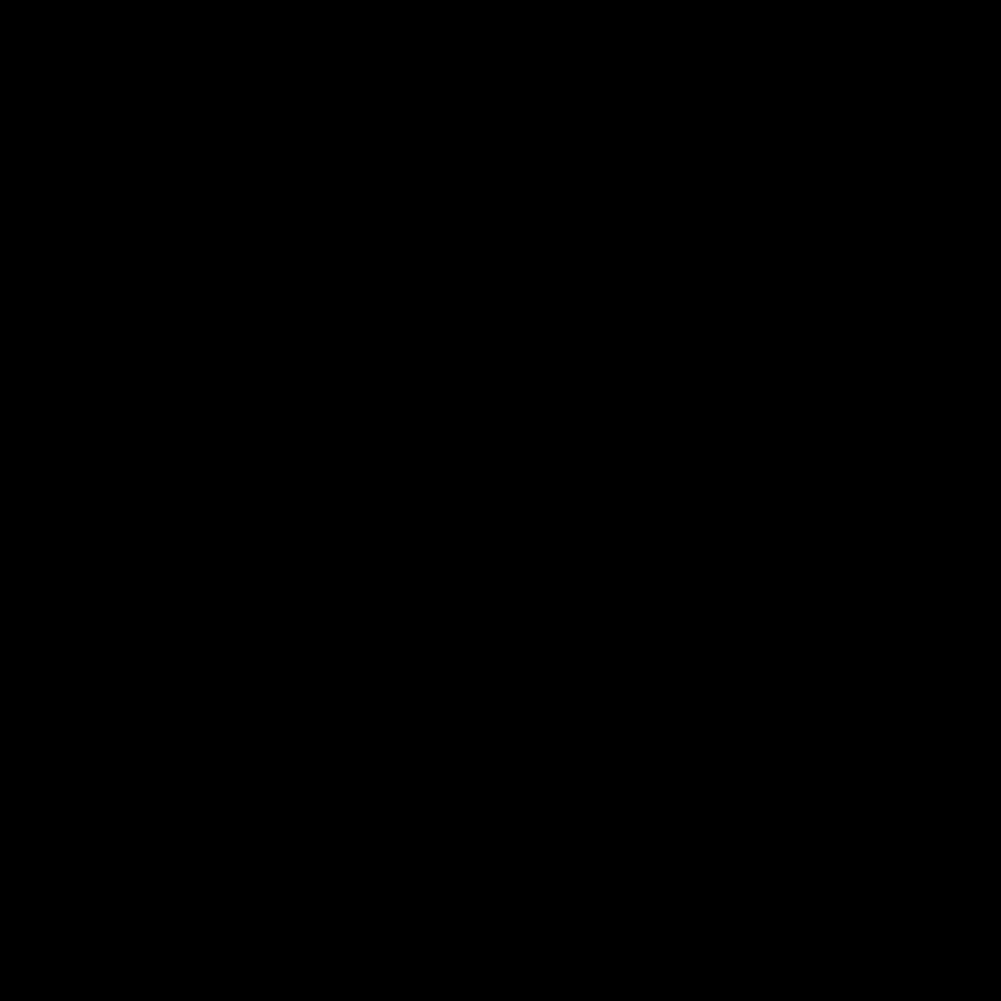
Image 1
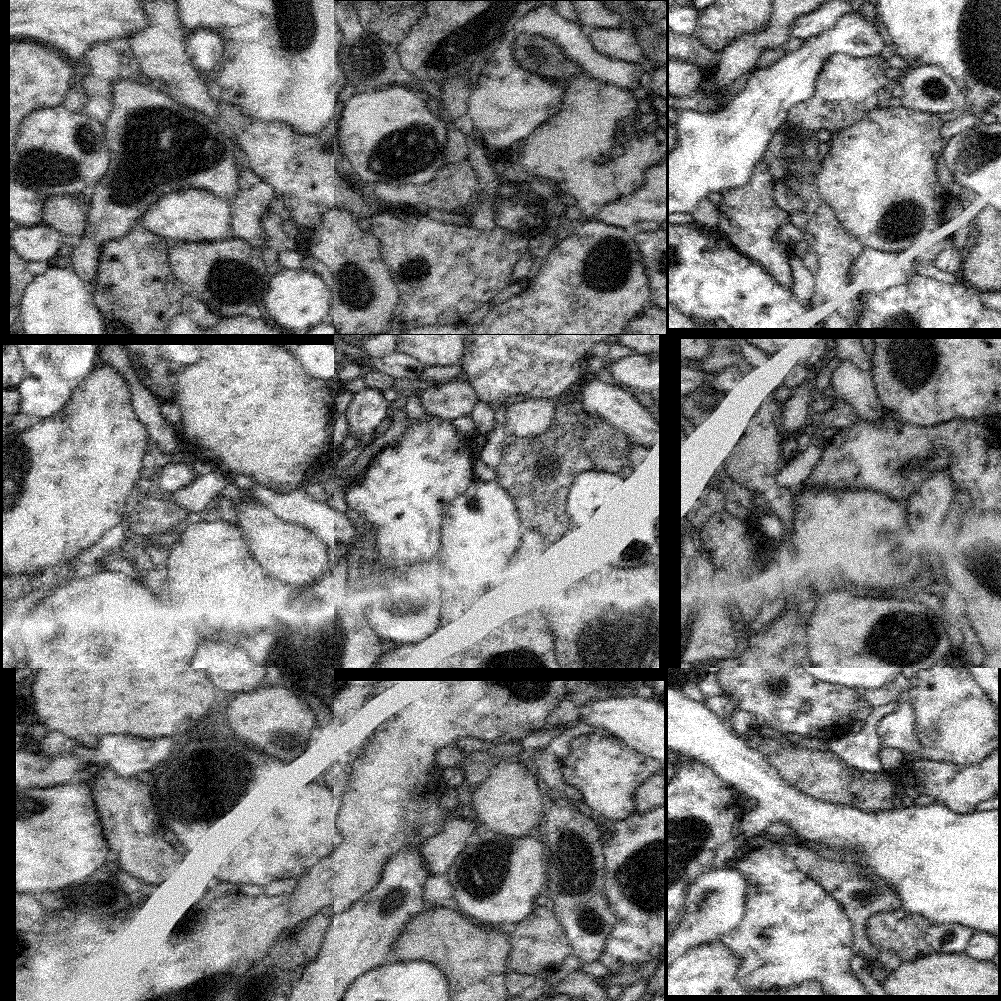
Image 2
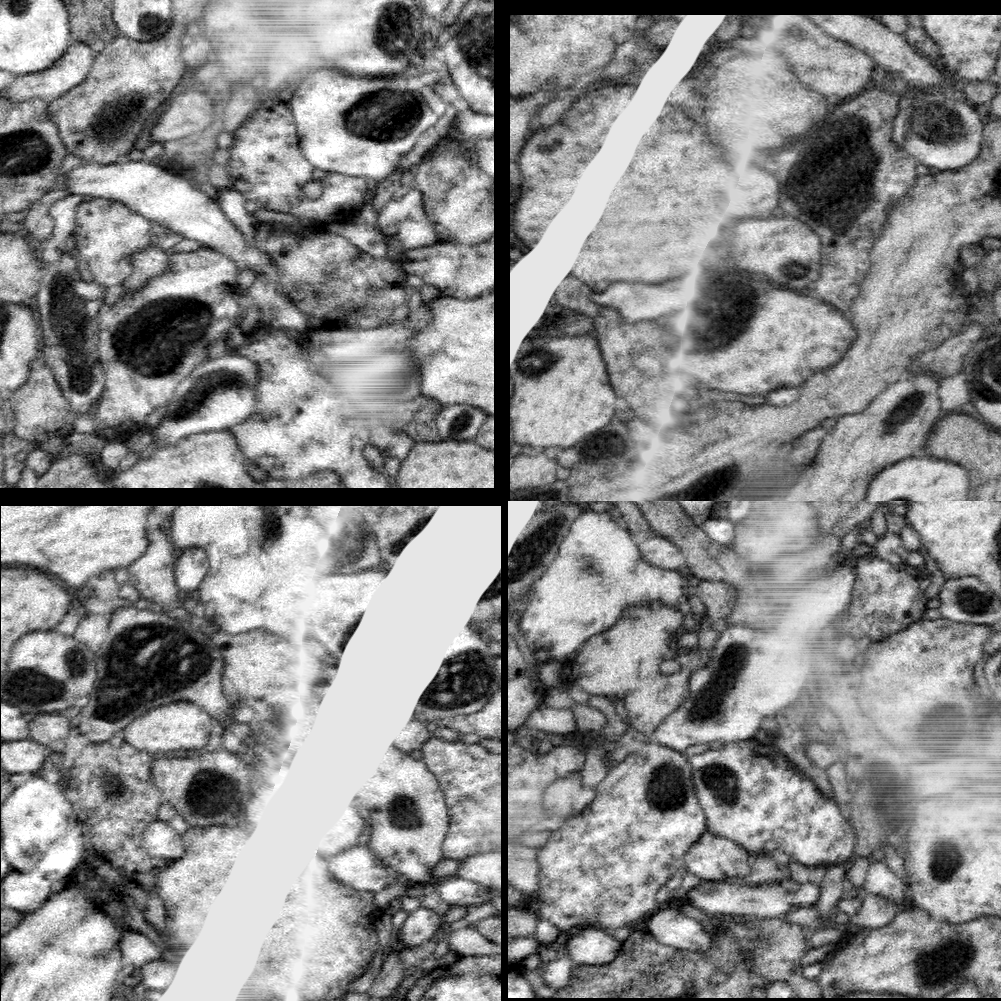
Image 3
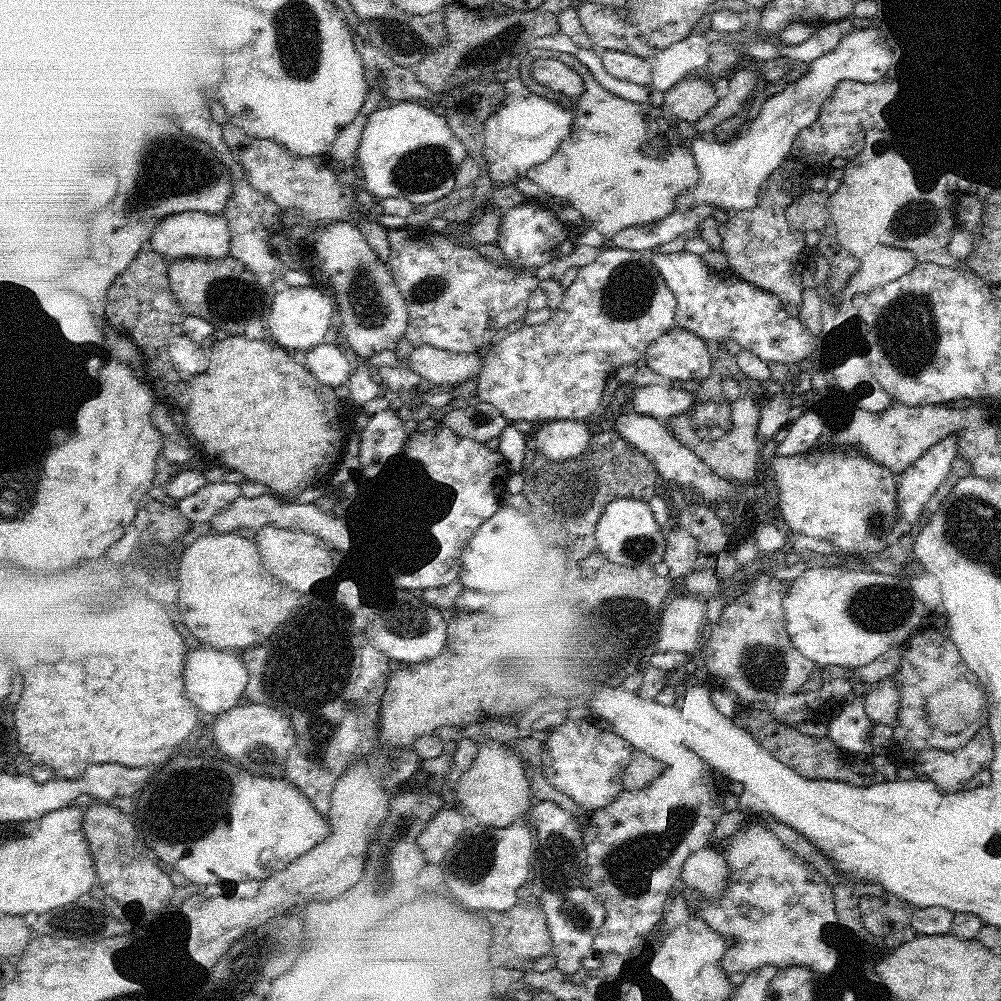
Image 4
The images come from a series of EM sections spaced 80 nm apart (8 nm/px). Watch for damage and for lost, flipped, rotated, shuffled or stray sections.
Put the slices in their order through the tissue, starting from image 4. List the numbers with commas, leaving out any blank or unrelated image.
4, 2, 3

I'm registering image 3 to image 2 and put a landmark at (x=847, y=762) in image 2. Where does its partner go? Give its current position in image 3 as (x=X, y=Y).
(x=355, y=250)

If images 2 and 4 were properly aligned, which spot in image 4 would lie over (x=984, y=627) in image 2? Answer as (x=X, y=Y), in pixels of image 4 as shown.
(x=957, y=598)

